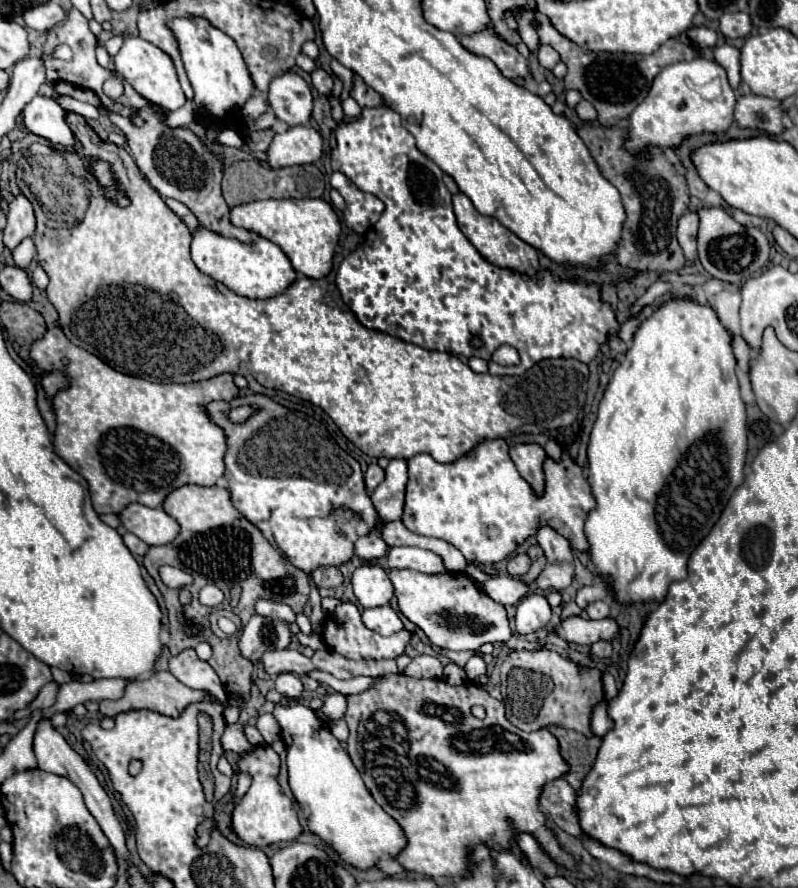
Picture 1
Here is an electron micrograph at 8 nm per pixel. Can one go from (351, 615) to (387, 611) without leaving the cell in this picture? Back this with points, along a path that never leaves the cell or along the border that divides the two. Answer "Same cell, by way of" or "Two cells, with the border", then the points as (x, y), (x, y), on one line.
Two cells, with the border (362, 612), (361, 616), (364, 625), (369, 630), (374, 630), (376, 633), (381, 634), (381, 636), (390, 636), (404, 628)

